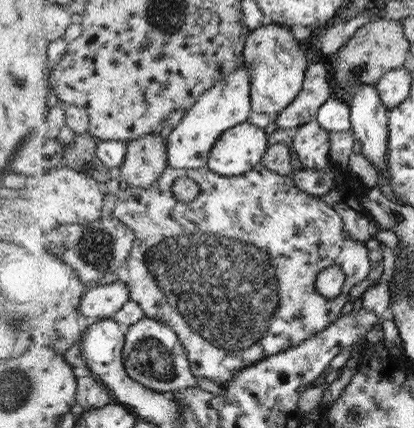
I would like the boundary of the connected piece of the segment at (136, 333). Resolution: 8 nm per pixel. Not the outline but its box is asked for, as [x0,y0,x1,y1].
[125,317,199,393]

